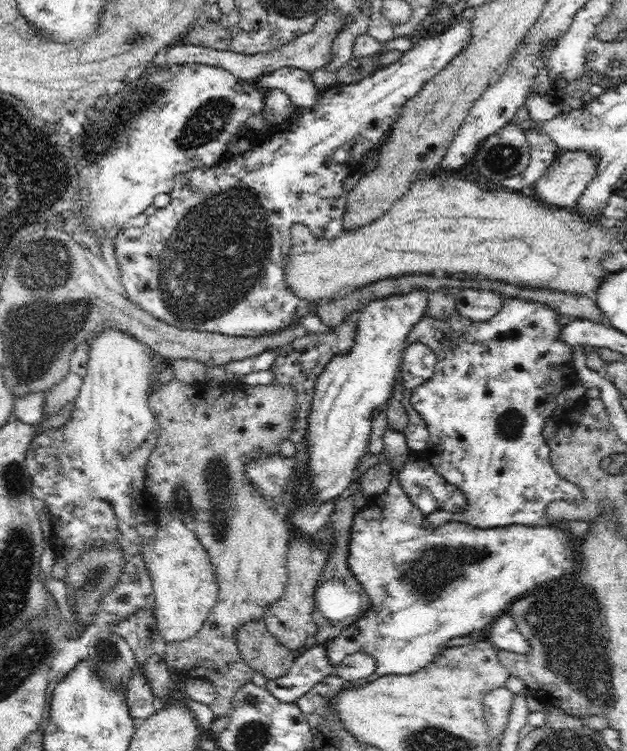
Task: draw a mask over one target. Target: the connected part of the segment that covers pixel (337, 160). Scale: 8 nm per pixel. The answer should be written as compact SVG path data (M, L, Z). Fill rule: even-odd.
M456 16L452 22L447 24L445 30L438 35L425 37L413 44L410 50L402 53L400 60L380 67L370 76L366 76L360 82L354 84L334 84L322 91L318 103L310 108L303 108L297 111L297 117L291 124L287 121L263 136L262 142L252 145L243 155L231 155L224 158L211 167L198 167L177 175L174 178L171 201L164 208L159 208L153 215L148 217L147 223L143 227L127 227L118 231L114 236L114 252L121 274L121 284L126 291L126 300L136 304L139 308L151 312L159 320L164 320L167 324L176 326L184 330L198 329L199 331L216 332L231 336L263 336L264 334L282 331L297 320L297 311L301 305L300 299L292 293L285 285L285 266L290 247L290 226L300 223L307 226L314 237L324 237L331 239L341 235L344 230L342 216L346 210L346 202L349 191L345 189L344 181L353 172L362 172L361 160L368 151L378 149L382 140L393 127L394 122L404 110L405 103L414 98L422 90L422 87L438 74L445 66L450 64L470 42L470 19Z

